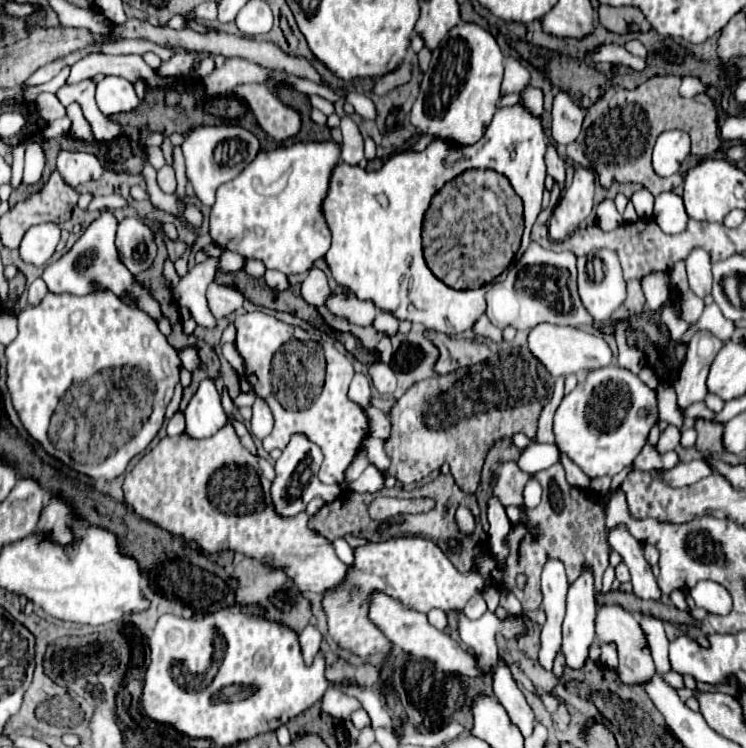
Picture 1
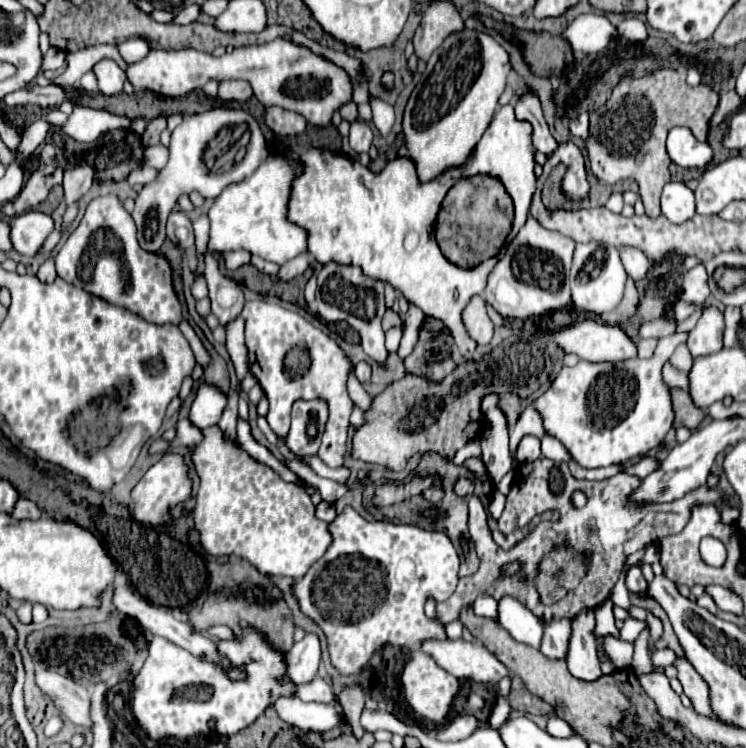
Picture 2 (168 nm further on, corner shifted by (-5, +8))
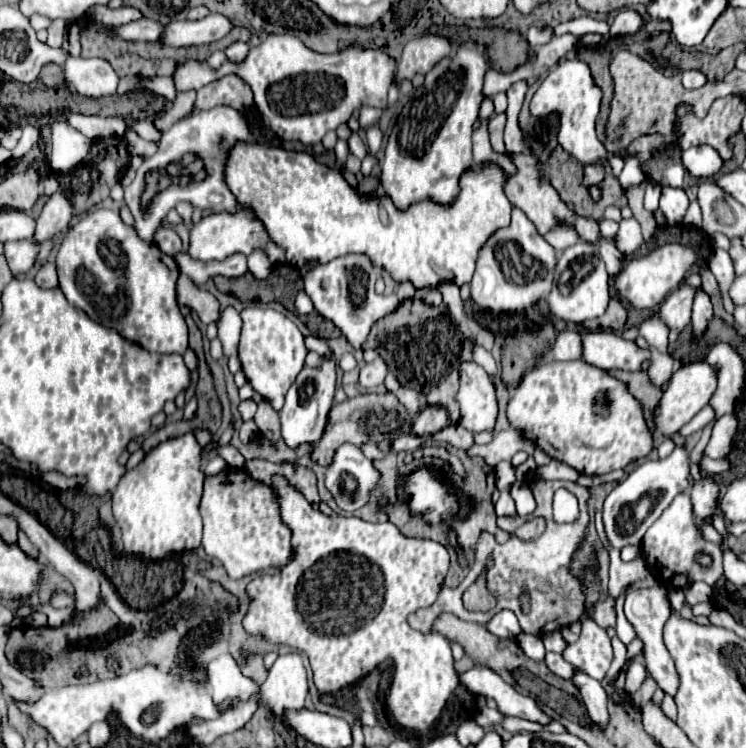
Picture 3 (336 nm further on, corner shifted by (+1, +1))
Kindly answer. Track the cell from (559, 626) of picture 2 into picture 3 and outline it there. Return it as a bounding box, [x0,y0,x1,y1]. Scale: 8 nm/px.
[545,653,575,679]

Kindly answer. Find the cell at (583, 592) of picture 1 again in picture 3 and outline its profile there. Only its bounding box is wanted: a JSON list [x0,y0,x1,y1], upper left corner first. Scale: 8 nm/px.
[571,671,609,727]

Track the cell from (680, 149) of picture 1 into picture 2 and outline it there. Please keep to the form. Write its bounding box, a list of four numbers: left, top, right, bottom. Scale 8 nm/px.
[665,126,713,168]

